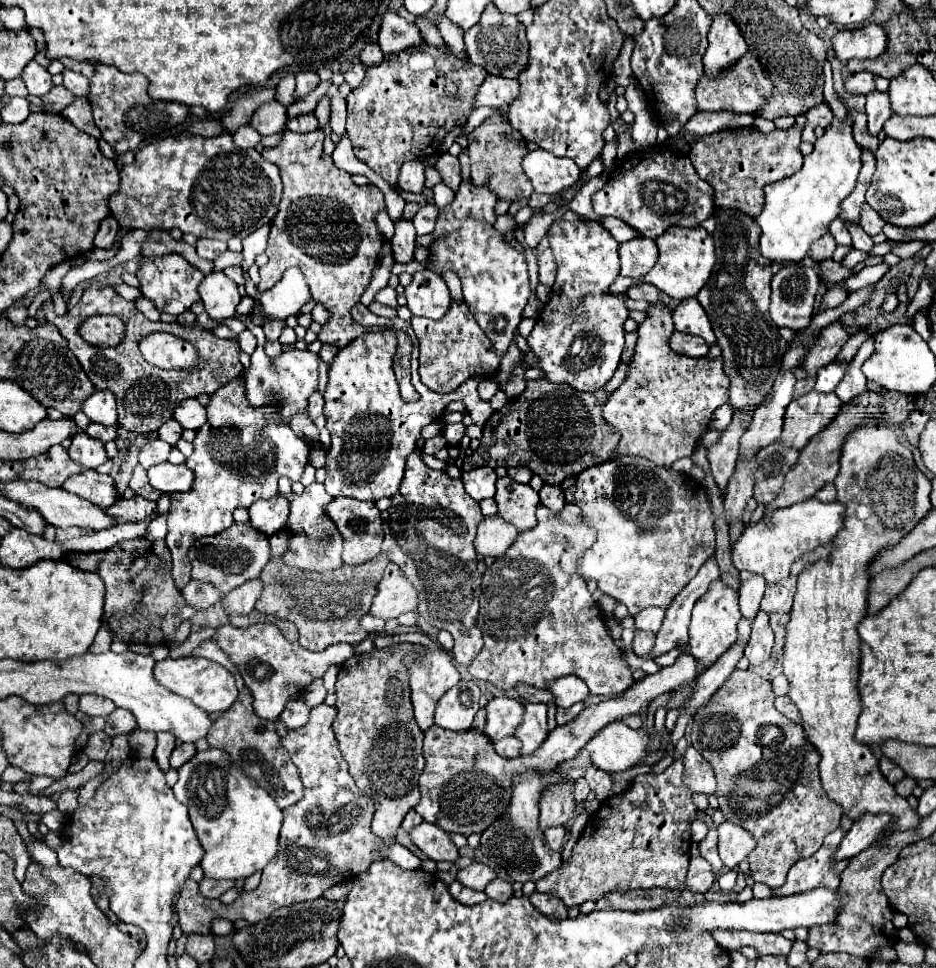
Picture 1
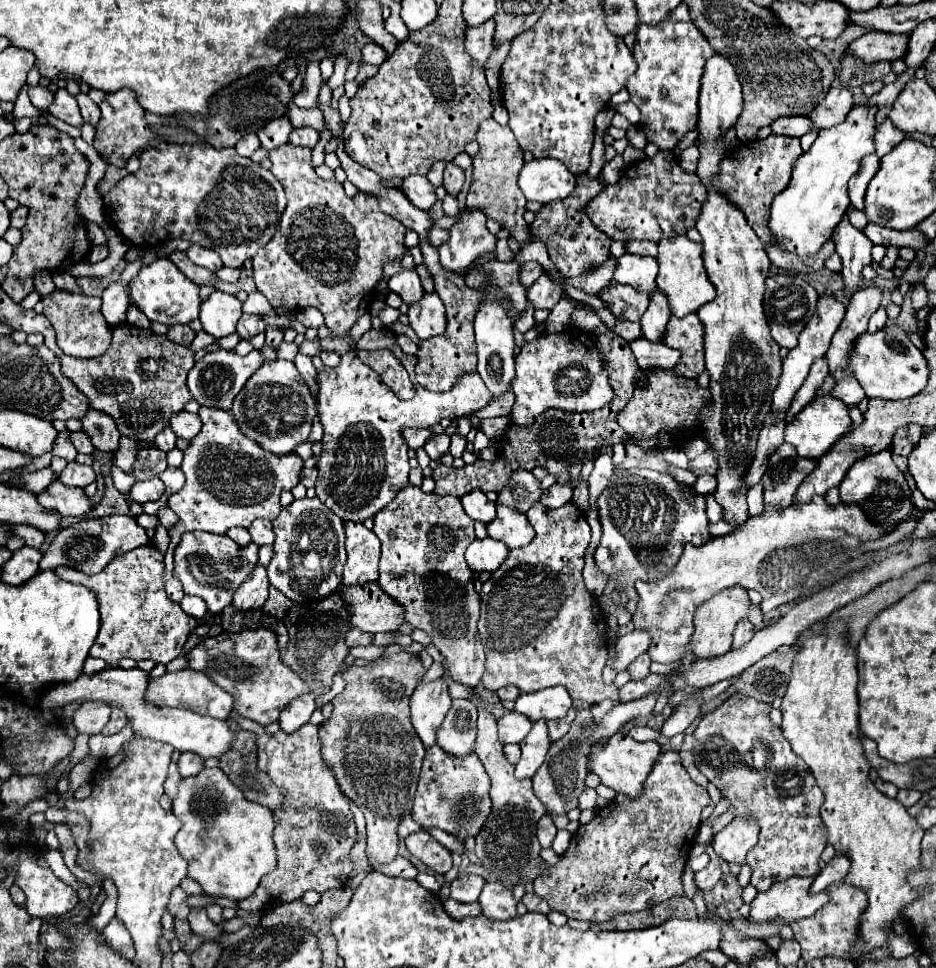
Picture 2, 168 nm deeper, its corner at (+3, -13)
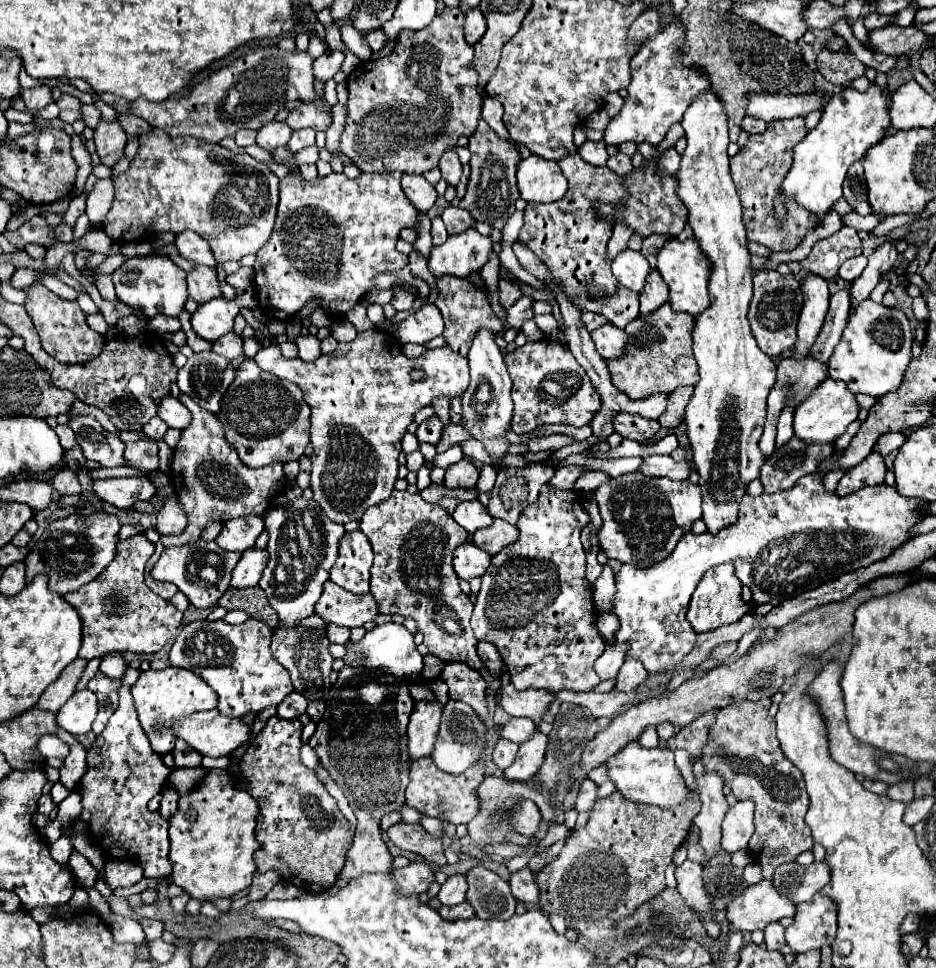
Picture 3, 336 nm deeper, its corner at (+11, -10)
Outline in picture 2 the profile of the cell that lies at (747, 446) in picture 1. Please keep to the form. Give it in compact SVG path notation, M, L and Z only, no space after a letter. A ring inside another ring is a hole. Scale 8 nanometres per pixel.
M819 296L817 300L817 310L815 314L809 318L809 322L805 324L805 330L801 332L799 336L799 344L789 350L787 358L783 360L783 376L779 380L779 386L777 390L773 392L773 406L771 406L771 416L775 418L785 418L791 402L793 402L793 396L797 392L797 388L805 382L807 374L809 374L809 368L811 364L817 360L817 358L823 358L825 356L825 350L829 348L829 342L833 338L833 334L837 332L837 326L841 324L843 320L843 314L845 314L845 306L841 302L837 302L833 296Z

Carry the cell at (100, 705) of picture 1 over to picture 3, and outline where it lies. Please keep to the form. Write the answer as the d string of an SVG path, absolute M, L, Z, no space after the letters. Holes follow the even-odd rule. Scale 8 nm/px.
M83 689L73 693L73 697L59 709L57 723L67 729L71 735L85 735L91 731L91 725L97 717L99 705L93 691Z

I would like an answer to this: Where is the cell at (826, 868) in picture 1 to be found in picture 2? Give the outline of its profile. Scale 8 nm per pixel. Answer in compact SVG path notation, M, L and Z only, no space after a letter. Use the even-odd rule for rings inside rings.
M793 876L785 882L775 882L767 892L759 892L751 902L749 920L751 922L771 922L771 920L785 920L793 922L799 918L813 916L829 896L819 892L815 896L809 894L809 884L813 878Z

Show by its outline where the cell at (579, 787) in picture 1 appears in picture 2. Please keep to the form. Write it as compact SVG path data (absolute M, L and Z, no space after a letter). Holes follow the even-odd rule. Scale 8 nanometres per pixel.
M585 788L583 794L579 796L579 810L595 808L595 802L597 802L597 792L593 788Z

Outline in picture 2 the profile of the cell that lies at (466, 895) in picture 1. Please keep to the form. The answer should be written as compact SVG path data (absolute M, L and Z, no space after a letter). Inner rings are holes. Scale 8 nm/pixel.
M449 898L449 900L443 902L443 908L455 920L461 920L461 918L467 918L467 916L479 916L481 914L481 906L477 902L475 904L461 904L461 902L455 902L455 900Z

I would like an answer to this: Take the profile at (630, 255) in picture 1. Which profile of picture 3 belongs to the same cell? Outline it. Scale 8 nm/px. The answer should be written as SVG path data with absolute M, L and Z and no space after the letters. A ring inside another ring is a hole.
M631 249L621 251L621 255L613 259L611 267L613 267L613 275L617 277L617 281L637 293L643 289L645 279L651 271L647 259L639 251L631 251Z

